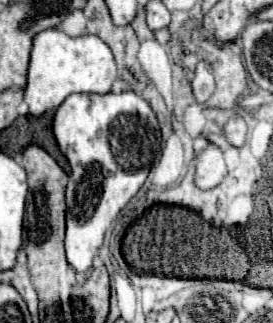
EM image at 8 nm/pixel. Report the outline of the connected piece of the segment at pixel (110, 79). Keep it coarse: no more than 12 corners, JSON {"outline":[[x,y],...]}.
{"outline":[[39,32],[25,102],[31,116],[117,80],[97,36]]}

